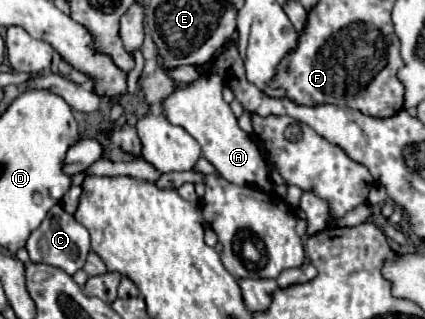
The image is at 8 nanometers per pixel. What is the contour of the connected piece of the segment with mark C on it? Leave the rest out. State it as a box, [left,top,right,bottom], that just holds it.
[26,204,90,274]

